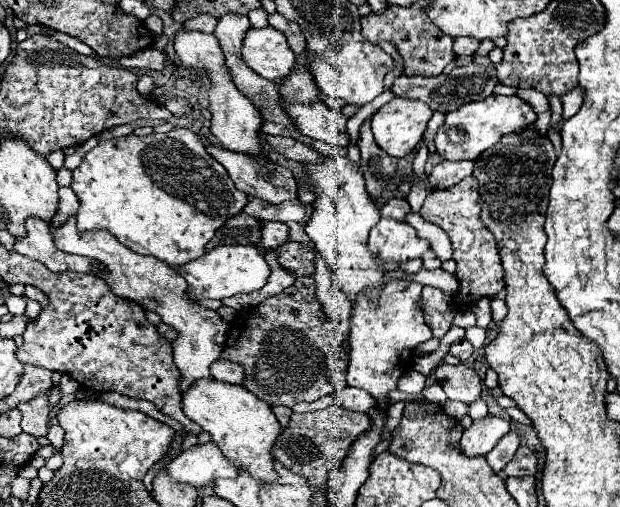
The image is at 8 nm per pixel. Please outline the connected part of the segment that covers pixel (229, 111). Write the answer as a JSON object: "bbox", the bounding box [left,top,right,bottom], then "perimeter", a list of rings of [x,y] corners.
{"bbox":[174,30,262,156],"perimeter":[[[180,30],[174,38],[174,50],[180,58],[180,62],[184,66],[190,68],[200,68],[208,74],[212,88],[210,88],[210,114],[212,114],[212,124],[210,124],[210,132],[214,134],[214,138],[228,150],[234,152],[246,152],[256,156],[260,152],[260,138],[258,138],[258,130],[260,130],[260,122],[262,116],[256,110],[256,106],[236,88],[232,74],[228,70],[228,66],[224,64],[224,54],[220,50],[220,44],[216,42],[216,38],[212,34],[196,34],[196,32],[184,32]]]}

